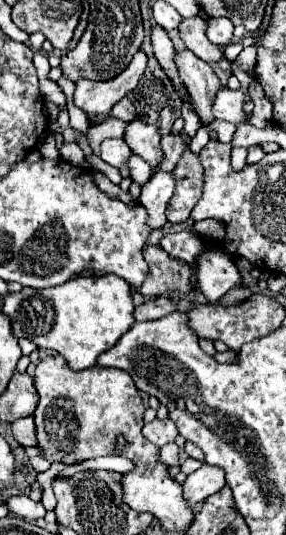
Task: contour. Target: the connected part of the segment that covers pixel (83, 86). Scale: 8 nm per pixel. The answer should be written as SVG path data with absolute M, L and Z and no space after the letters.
M139 50L133 56L131 64L117 78L111 78L107 82L91 82L87 78L81 78L75 88L75 104L87 114L91 122L95 122L99 116L109 116L113 104L137 86L145 68L147 54Z

